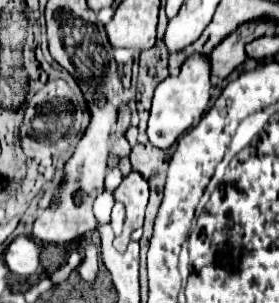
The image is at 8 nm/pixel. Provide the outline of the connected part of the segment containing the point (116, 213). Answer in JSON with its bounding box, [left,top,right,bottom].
[112,204,126,230]

